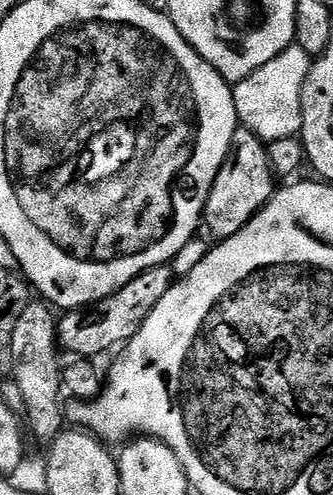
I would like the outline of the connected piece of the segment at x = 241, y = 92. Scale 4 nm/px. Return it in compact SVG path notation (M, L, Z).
M290 46L281 56L233 88L233 101L240 127L262 142L294 139L301 131L303 86L309 77L311 57L299 46Z

